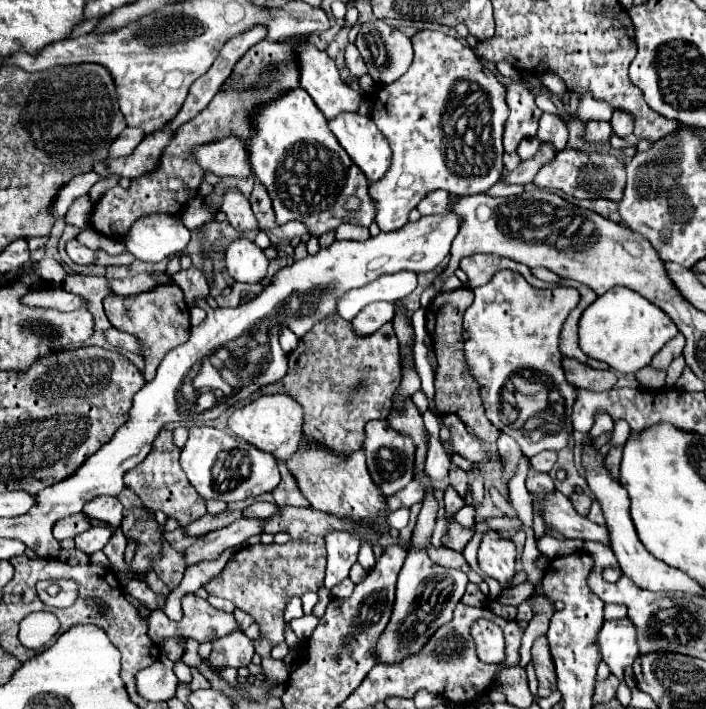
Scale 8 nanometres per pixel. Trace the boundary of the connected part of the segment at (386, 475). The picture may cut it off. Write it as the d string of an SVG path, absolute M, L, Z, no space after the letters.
M386 420L368 422L364 454L366 454L366 464L370 470L370 476L372 476L374 484L382 490L384 496L396 494L400 488L406 488L406 484L412 480L414 458L416 458L412 438L404 438L404 434L396 434L396 430L392 430L392 426L388 426Z

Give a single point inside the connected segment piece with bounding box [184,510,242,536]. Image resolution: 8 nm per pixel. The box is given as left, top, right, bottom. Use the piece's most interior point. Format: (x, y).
(208, 523)

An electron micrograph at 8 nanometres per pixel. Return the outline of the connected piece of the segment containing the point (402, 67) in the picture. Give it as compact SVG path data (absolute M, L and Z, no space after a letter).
M384 20L364 22L360 26L358 38L356 38L356 48L360 50L360 54L368 66L368 74L374 78L374 82L378 86L392 84L402 74L406 74L408 66L412 64L412 42L410 42L410 38L406 34L402 34L400 30L392 28L390 24L386 24Z

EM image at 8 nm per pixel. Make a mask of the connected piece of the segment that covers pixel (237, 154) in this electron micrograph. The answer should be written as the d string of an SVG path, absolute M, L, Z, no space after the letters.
M234 136L206 146L198 146L194 154L198 164L216 176L252 176L252 166L248 166L248 150L244 150L244 142Z

